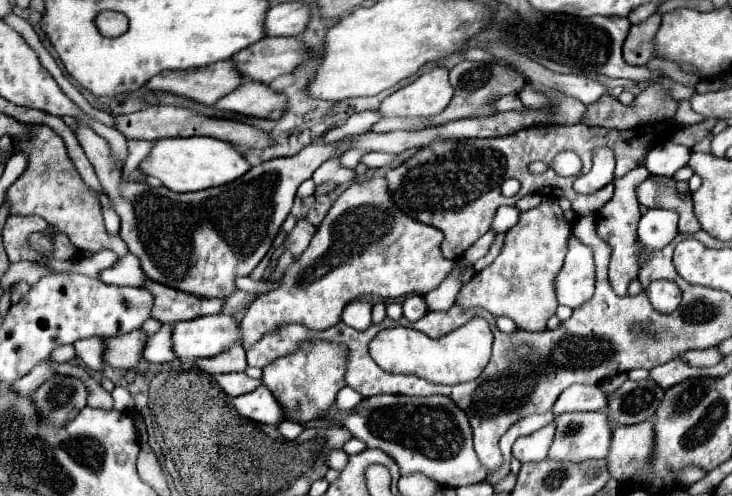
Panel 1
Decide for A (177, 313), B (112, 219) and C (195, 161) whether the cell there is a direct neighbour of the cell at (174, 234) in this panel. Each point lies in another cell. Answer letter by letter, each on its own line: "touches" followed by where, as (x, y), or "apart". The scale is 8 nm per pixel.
A: touches (185, 291)
B: touches (119, 218)
C: touches (206, 188)

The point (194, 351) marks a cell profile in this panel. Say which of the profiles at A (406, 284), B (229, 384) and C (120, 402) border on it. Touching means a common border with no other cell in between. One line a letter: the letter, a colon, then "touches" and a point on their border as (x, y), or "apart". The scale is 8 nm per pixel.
A: touches (241, 332)
B: apart
C: apart

